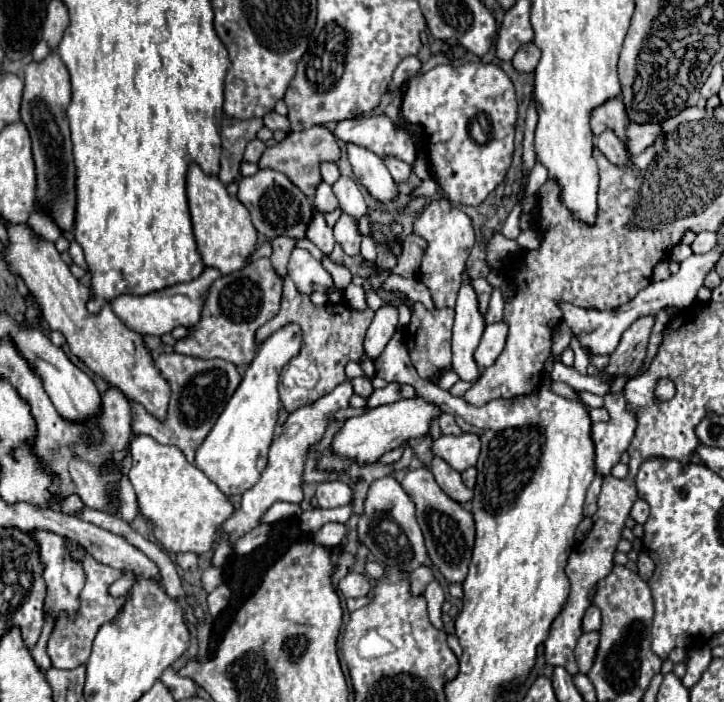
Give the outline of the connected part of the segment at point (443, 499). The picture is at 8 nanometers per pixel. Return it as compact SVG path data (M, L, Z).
M427 467L407 471L401 485L417 505L417 521L423 531L427 553L433 565L439 569L447 583L461 583L467 577L467 565L471 561L475 541L475 523L471 513L441 491L437 481L433 479L433 473Z

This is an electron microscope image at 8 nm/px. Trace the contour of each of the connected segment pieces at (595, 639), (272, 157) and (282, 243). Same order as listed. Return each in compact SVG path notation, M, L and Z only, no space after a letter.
M591 631L591 633L583 633L575 645L575 659L579 665L579 673L587 673L593 665L595 659L595 651L599 645L599 633Z
M315 125L315 127L305 129L305 131L291 131L281 143L277 143L275 147L269 147L263 153L259 167L261 169L265 169L265 167L267 169L279 169L311 199L315 195L319 181L321 181L321 173L319 173L321 163L325 163L325 161L337 163L339 157L341 157L341 149L337 145L337 137L333 135L333 131L323 127L323 125Z
M277 237L271 241L273 245L273 255L271 255L271 263L273 263L273 269L275 273L279 273L279 277L285 277L287 275L287 261L289 261L289 255L295 247L295 239L289 239L289 237Z

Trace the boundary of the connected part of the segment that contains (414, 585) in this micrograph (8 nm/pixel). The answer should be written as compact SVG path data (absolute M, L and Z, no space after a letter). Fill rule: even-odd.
M421 565L411 573L411 591L415 595L421 595L431 581L433 581L433 571L427 565Z

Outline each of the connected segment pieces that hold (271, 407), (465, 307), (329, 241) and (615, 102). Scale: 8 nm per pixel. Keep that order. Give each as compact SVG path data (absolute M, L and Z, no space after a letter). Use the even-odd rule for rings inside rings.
M293 323L281 327L265 343L261 343L235 395L229 399L217 423L197 449L195 465L219 487L223 495L227 497L243 495L259 481L267 465L267 453L273 441L273 427L277 423L277 413L281 407L277 393L279 375L281 369L287 365L287 361L299 353L299 349L301 349L301 331Z
M463 279L461 291L455 307L455 325L453 325L453 371L459 379L475 383L481 375L481 369L473 357L479 339L485 329L483 315L477 307L477 297L473 287Z
M315 211L313 221L311 221L309 229L307 229L307 239L311 243L315 243L323 251L323 255L331 255L333 245L335 245L335 241L333 241L333 229L327 227L323 215L317 213L317 211Z
M613 97L611 101L605 101L591 113L591 133L597 137L605 129L613 129L619 139L625 139L625 127L629 119L625 113L625 105L621 97Z

